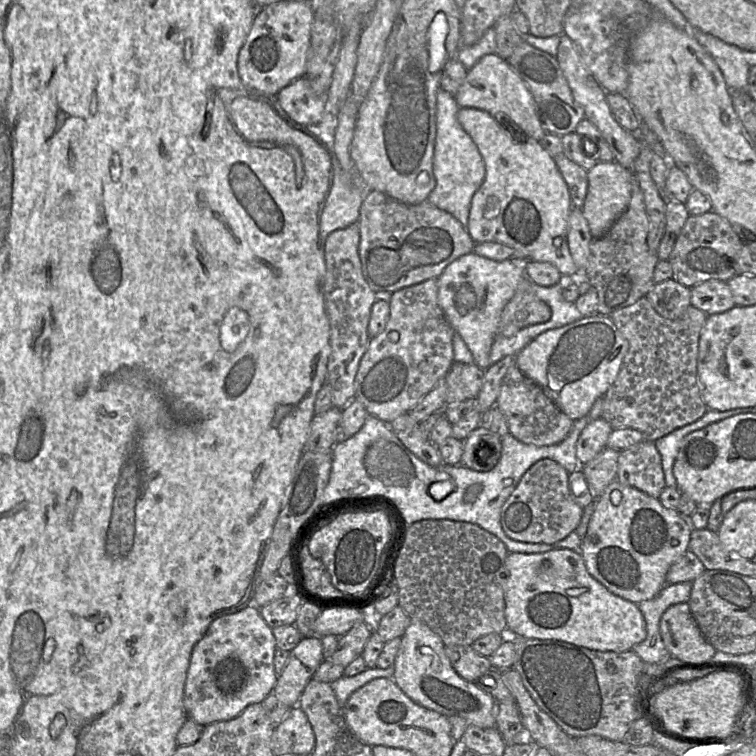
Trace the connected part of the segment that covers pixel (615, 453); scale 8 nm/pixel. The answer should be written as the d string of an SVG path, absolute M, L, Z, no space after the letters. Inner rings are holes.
M605 447L591 461L580 466L595 493L595 499L617 478L619 454L620 451Z

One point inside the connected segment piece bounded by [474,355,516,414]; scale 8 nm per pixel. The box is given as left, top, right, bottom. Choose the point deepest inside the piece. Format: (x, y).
(494, 374)

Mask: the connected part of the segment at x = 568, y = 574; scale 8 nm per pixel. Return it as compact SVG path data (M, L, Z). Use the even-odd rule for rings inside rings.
M579 551L509 552L504 564L505 619L510 636L558 640L615 653L630 651L645 640L646 624L638 605L614 595L593 578Z

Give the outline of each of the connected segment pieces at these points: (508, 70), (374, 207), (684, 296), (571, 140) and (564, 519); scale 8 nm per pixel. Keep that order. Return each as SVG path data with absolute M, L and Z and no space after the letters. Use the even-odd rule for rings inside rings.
M496 53L483 56L471 69L459 87L454 99L459 107L477 108L489 112L498 118L506 118L521 135L526 134L540 141L547 131L544 129L534 98L506 60Z
M370 190L360 207L359 256L363 276L374 292L395 292L428 279L437 279L455 259L473 251L475 242L459 220L428 200L416 205L402 203L383 192Z
M673 278L655 283L645 295L656 312L664 318L680 318L691 305L691 288Z
M576 131L561 137L563 154L589 171L600 162L600 148L593 137L586 137Z
M548 458L528 468L501 508L500 523L505 534L521 542L552 545L575 531L584 508L571 497L569 475L559 463Z

